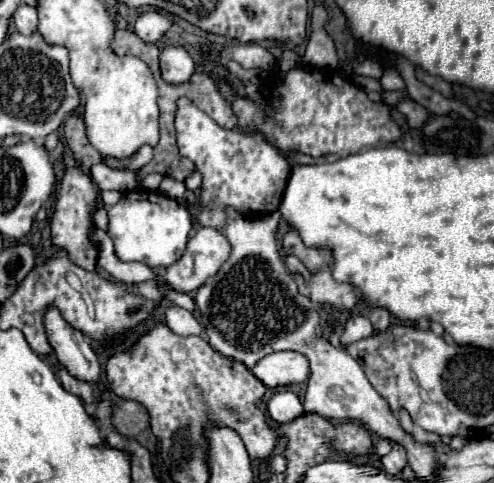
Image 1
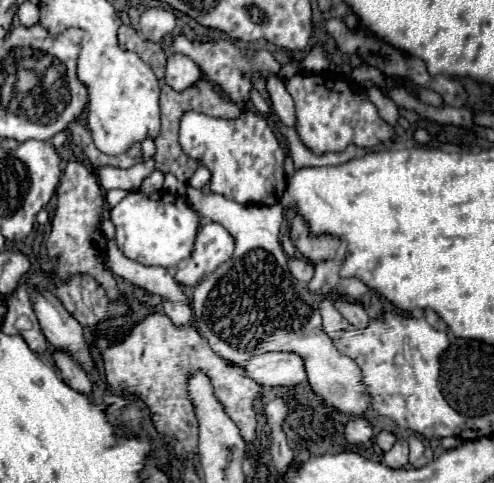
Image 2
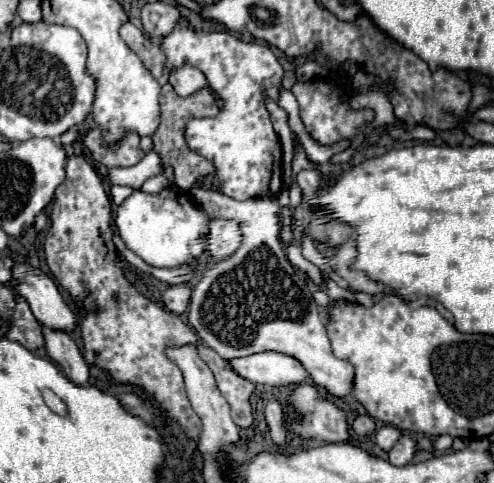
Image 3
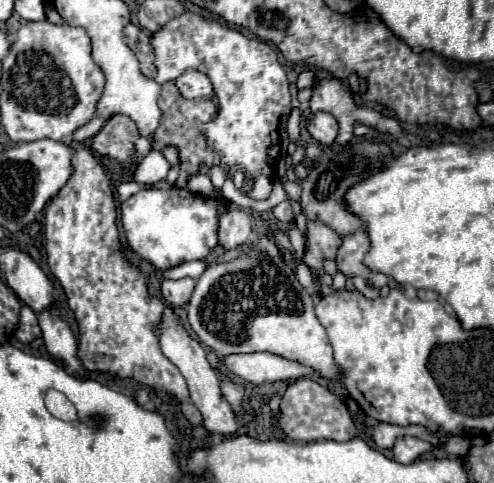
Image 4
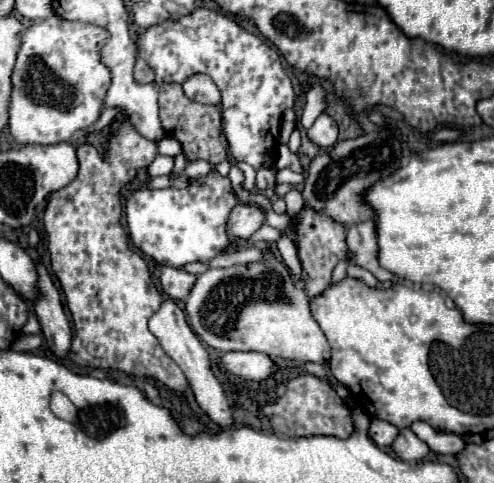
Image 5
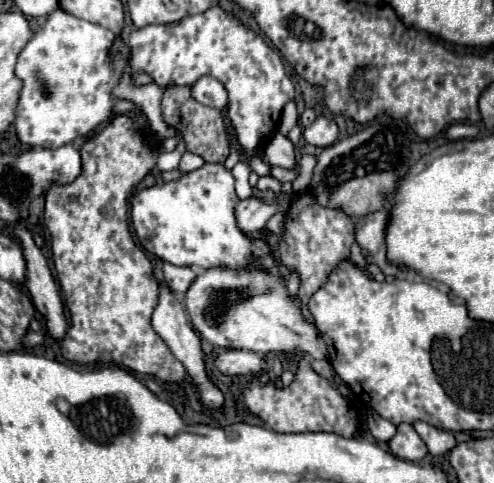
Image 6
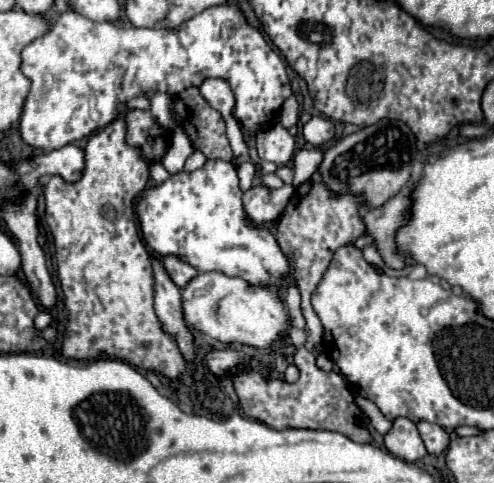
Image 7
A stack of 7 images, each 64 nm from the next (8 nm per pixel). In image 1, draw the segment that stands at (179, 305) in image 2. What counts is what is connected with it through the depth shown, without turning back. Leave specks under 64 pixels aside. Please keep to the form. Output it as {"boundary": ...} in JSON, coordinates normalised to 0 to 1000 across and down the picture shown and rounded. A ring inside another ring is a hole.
{"boundary":[[[360,634],[336,638],[336,658],[332,658],[332,663],[336,663],[336,671],[344,675],[344,683],[356,687],[356,692],[364,692],[364,696],[401,692],[401,696],[417,700],[413,687],[409,687],[409,679],[405,679],[405,671],[401,671],[397,658],[389,654],[389,646],[381,646],[381,642],[372,642],[372,638],[360,638]]]}

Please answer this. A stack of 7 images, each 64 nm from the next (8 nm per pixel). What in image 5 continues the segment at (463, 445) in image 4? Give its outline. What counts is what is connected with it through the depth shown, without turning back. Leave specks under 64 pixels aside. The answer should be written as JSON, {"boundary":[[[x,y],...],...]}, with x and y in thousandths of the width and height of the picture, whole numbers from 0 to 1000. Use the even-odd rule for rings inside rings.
{"boundary":[[[846,874],[846,890],[838,886],[838,894],[846,894],[846,903],[854,911],[862,911],[862,919],[870,923],[874,936],[883,940],[923,940],[939,928],[939,911],[927,899],[911,899],[911,894],[883,894],[874,882],[854,882],[854,874]]]}

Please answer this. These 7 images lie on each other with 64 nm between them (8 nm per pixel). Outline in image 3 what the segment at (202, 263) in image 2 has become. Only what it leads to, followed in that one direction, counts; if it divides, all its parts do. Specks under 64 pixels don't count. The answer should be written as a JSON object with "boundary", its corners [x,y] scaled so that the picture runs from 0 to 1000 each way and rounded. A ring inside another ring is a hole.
{"boundary":[[[433,451],[425,460],[421,513],[417,513],[417,526],[425,530],[421,542],[441,542],[449,534],[470,530],[486,505],[490,505],[490,476],[478,455]]]}

